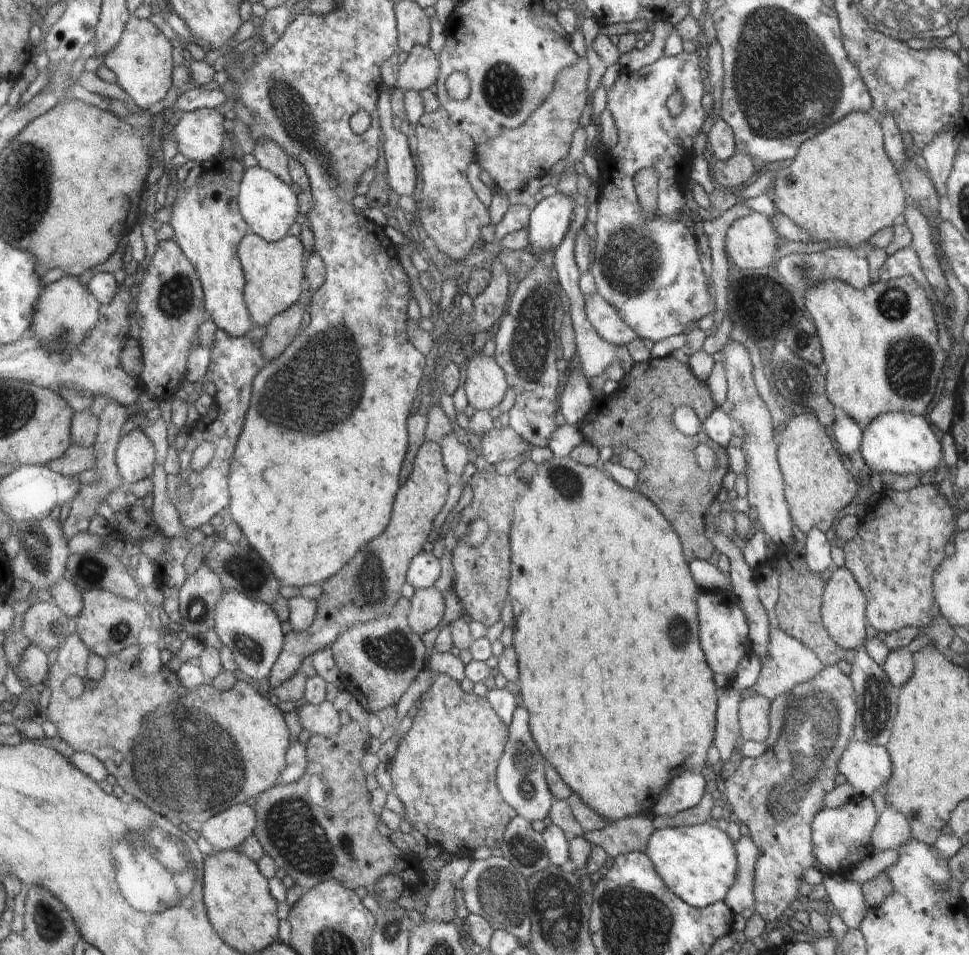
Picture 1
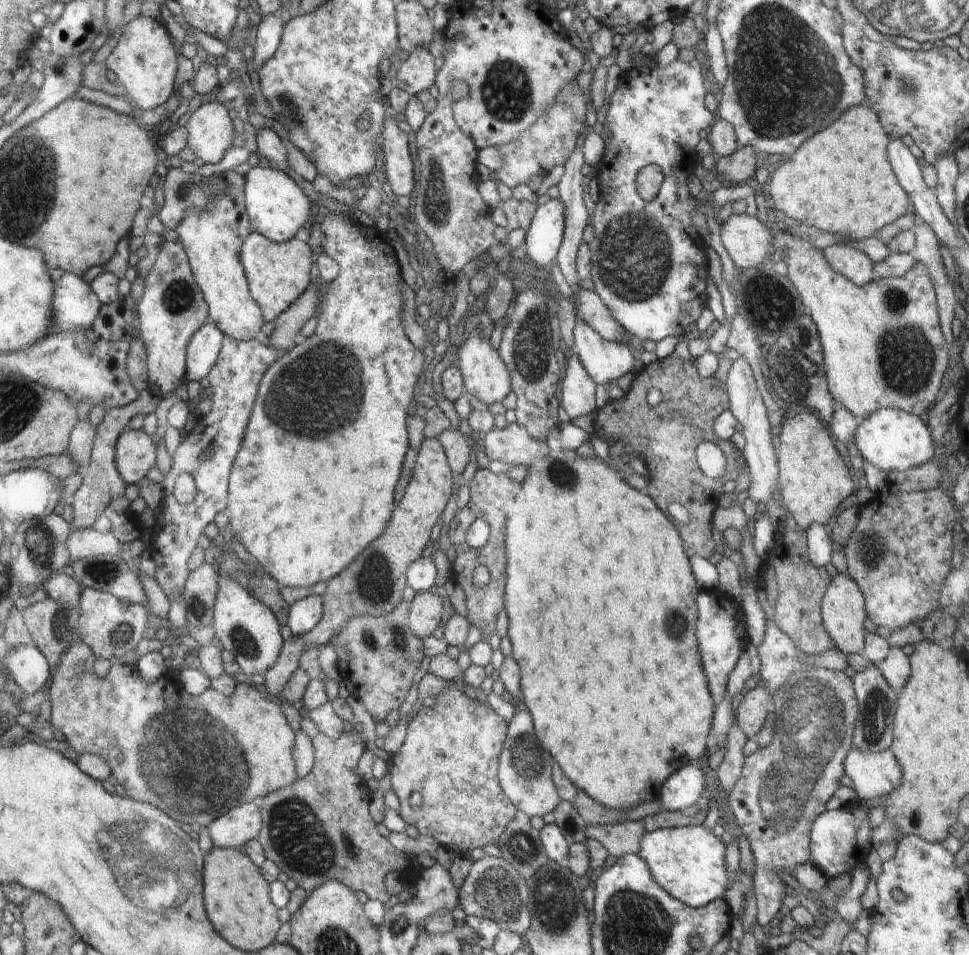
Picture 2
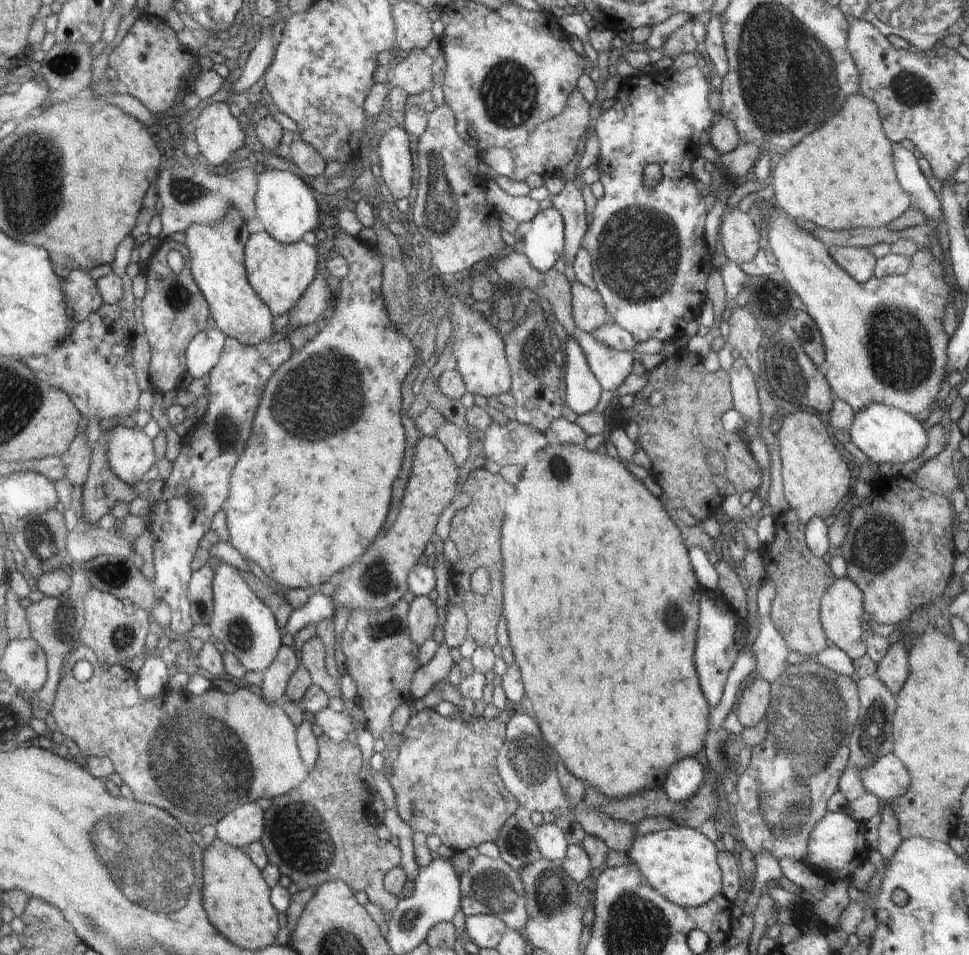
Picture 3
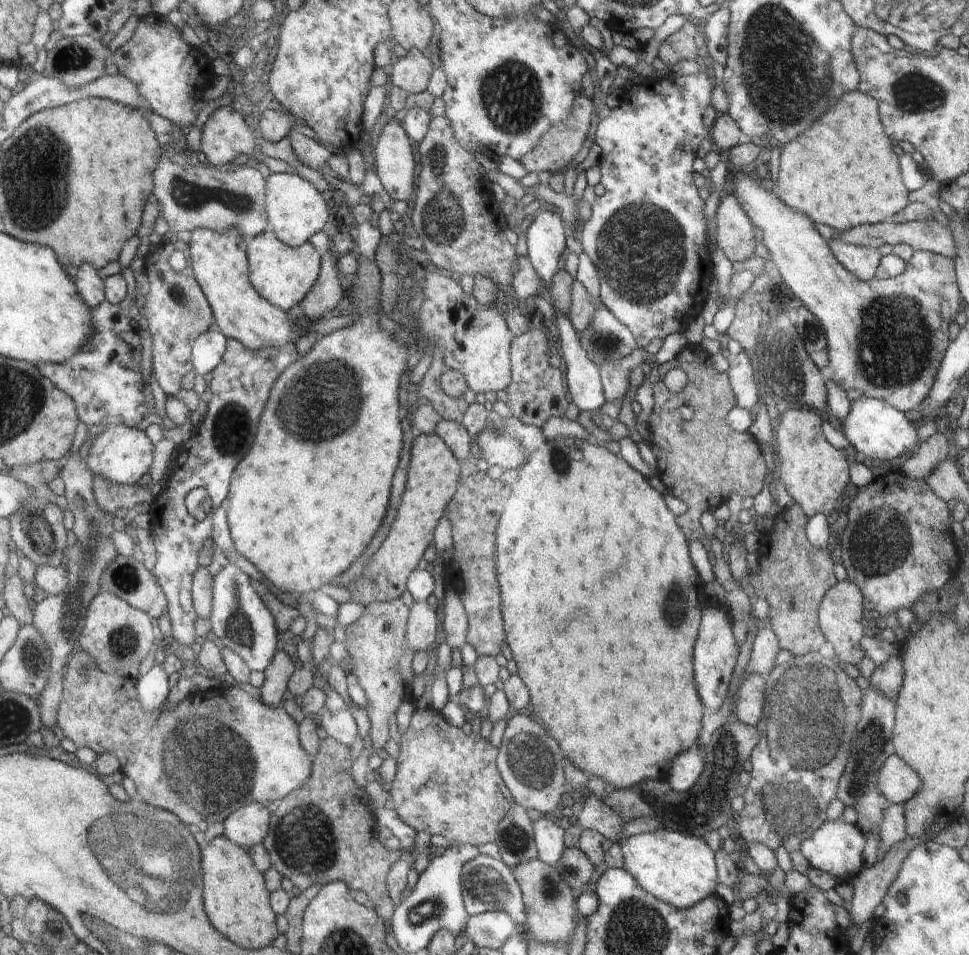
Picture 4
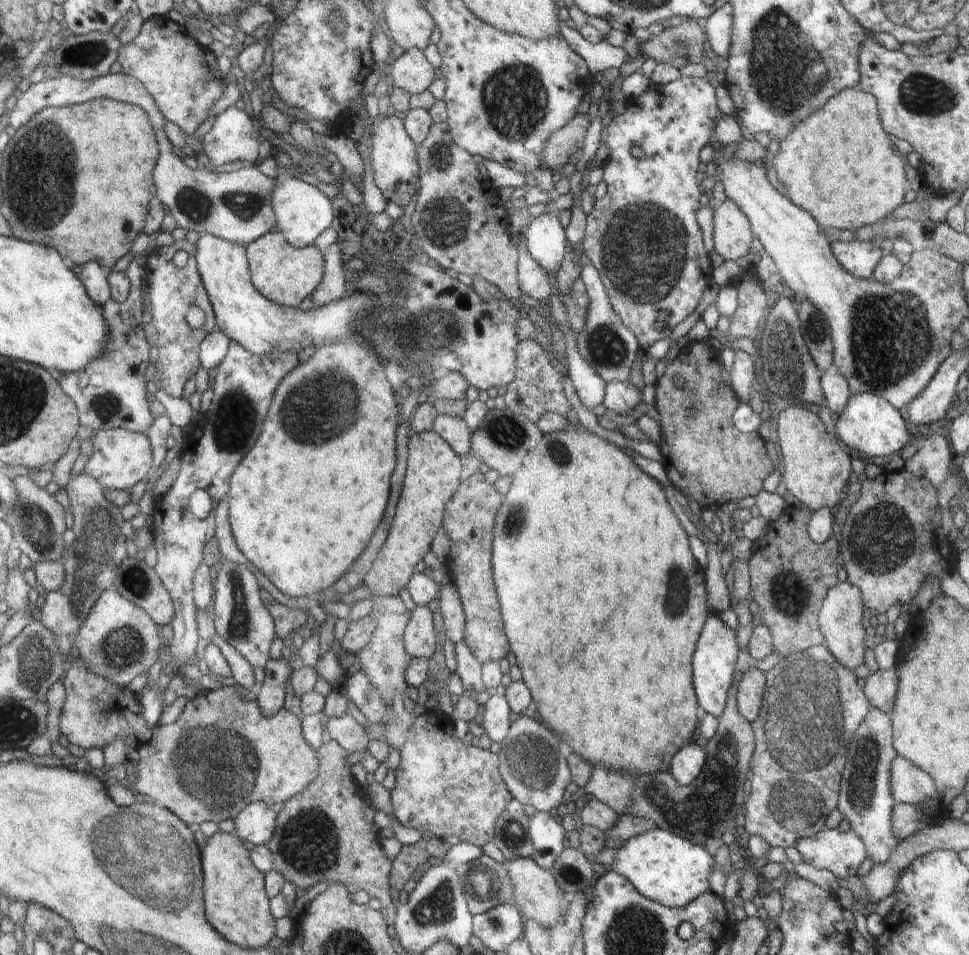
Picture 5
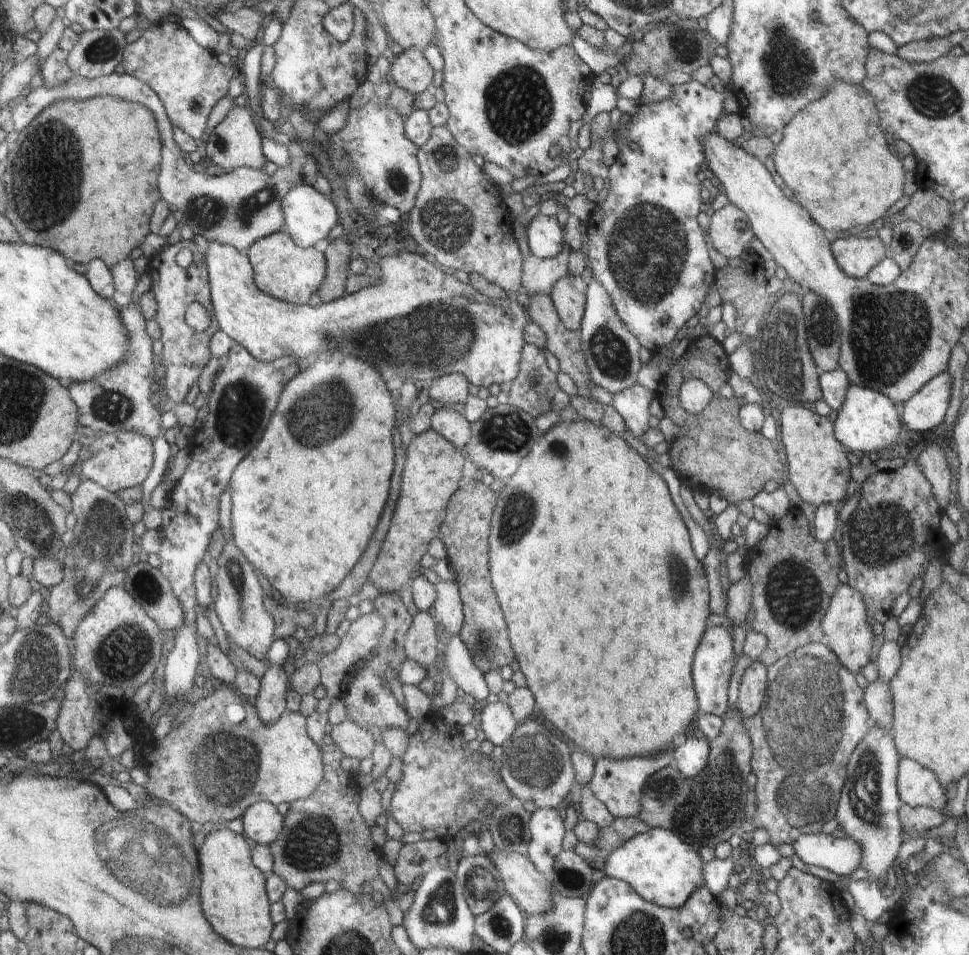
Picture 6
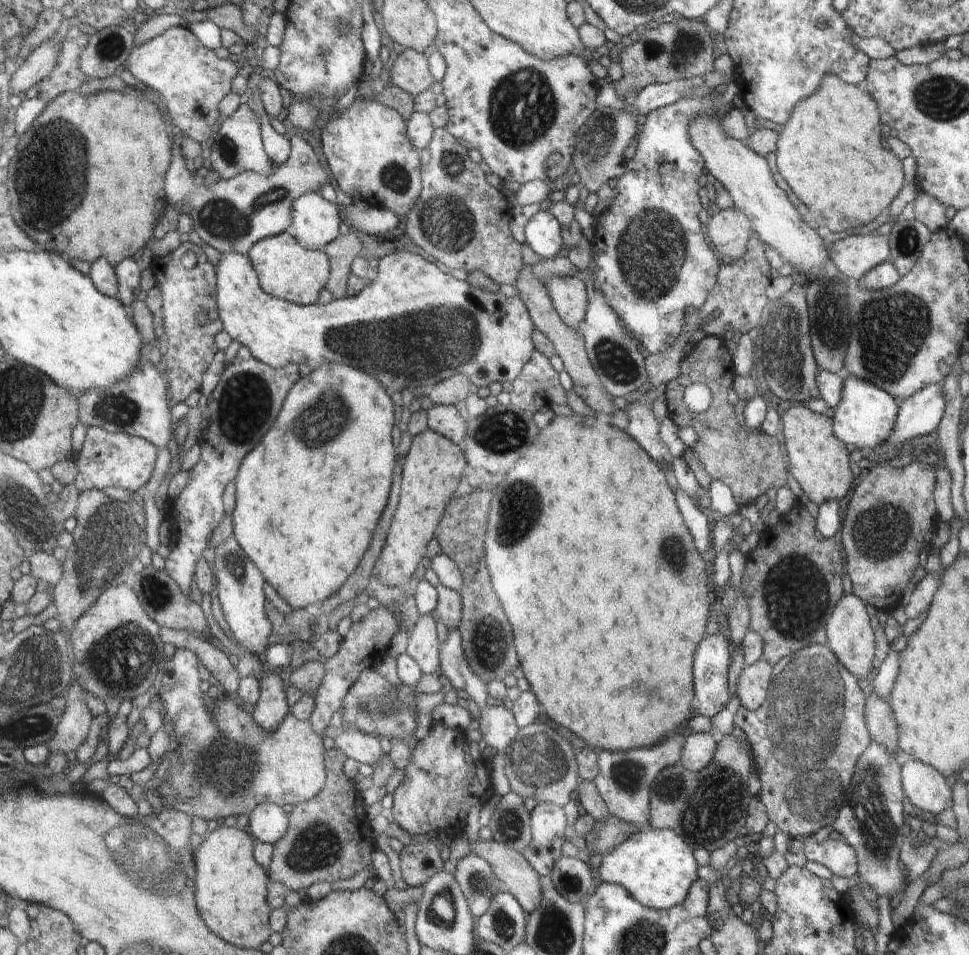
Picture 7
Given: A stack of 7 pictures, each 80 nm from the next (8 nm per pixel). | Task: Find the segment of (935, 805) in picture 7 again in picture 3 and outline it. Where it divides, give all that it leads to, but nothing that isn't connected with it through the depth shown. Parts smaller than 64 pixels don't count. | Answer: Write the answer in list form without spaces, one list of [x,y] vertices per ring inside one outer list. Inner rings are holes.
[[[892,752],[880,757],[871,767],[864,768],[861,779],[868,793],[878,796],[880,802],[890,804],[908,790],[911,774],[905,763]]]

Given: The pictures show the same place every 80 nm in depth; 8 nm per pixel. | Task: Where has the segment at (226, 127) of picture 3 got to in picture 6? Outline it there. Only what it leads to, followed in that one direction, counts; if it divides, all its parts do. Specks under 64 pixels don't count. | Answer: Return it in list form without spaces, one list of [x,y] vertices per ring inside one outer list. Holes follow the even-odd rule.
[[[233,105],[224,120],[211,130],[211,134],[205,139],[206,154],[208,155],[206,163],[216,165],[217,168],[225,172],[234,171],[237,168],[247,167],[254,170],[264,170],[266,158],[262,154],[262,136],[258,134],[252,114],[247,108],[240,108]]]

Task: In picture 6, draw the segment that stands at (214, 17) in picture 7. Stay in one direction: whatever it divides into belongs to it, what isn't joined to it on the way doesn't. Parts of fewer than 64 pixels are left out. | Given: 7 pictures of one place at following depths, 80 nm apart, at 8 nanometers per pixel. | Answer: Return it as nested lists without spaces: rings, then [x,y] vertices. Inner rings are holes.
[[[242,6],[236,8],[236,12],[222,12],[217,20],[230,34],[238,33],[250,43],[255,40],[260,30],[263,15],[258,9]]]

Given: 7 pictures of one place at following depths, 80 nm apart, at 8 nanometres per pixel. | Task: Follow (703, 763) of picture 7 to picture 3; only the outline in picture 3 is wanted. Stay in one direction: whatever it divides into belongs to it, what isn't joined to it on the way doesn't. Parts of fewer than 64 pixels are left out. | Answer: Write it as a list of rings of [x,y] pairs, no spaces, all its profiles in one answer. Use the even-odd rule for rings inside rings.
[[[696,756],[682,758],[674,770],[670,770],[670,778],[666,778],[663,787],[667,796],[673,801],[684,802],[696,794],[698,788],[705,781],[707,771]]]

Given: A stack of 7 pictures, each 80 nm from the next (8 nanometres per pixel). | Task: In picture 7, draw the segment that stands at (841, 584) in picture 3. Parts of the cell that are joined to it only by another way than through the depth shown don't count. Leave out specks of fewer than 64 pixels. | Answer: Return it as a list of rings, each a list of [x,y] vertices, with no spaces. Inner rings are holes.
[[[844,594],[844,596],[836,603],[828,626],[828,642],[826,645],[837,658],[848,668],[848,670],[858,678],[865,678],[866,674],[872,668],[872,660],[874,658],[874,630],[870,628],[870,618],[866,612],[866,606],[862,599],[854,594]]]

